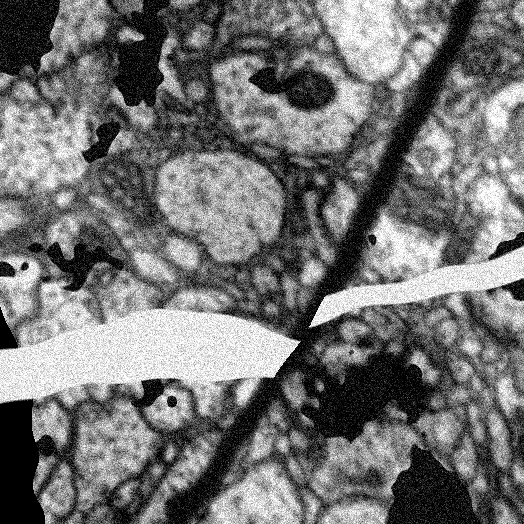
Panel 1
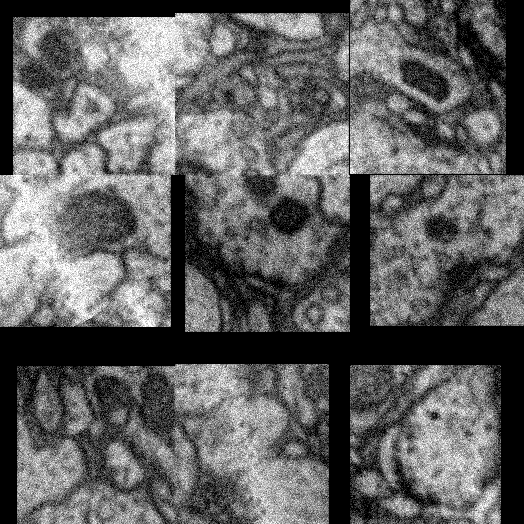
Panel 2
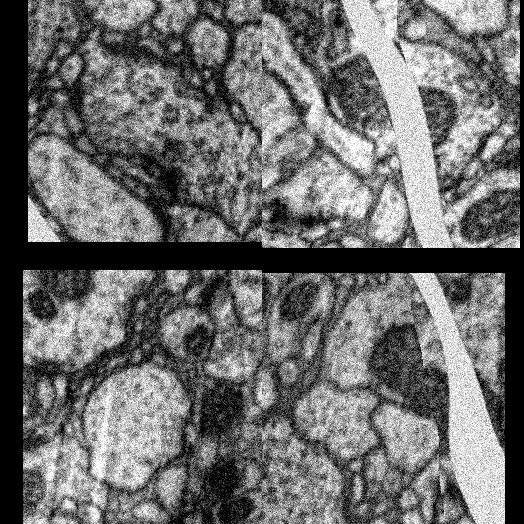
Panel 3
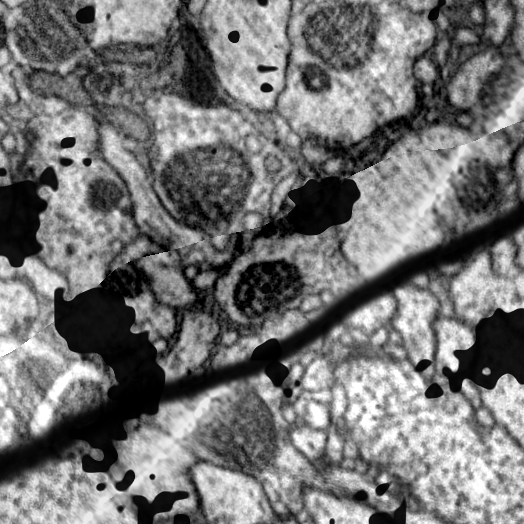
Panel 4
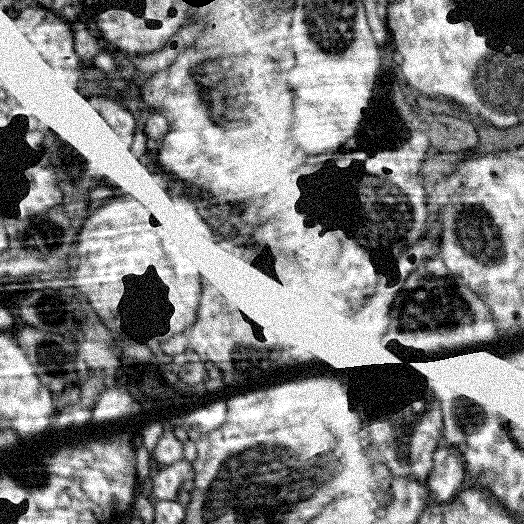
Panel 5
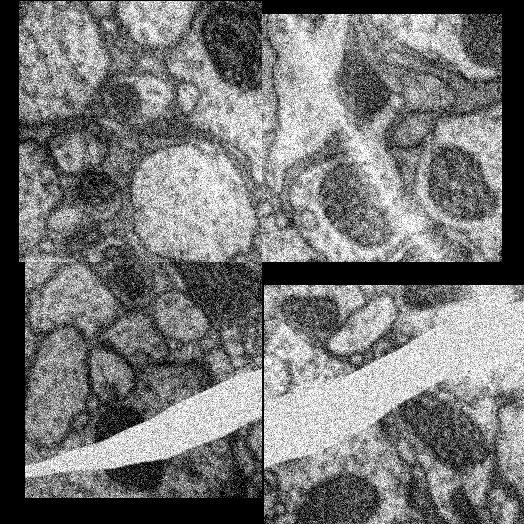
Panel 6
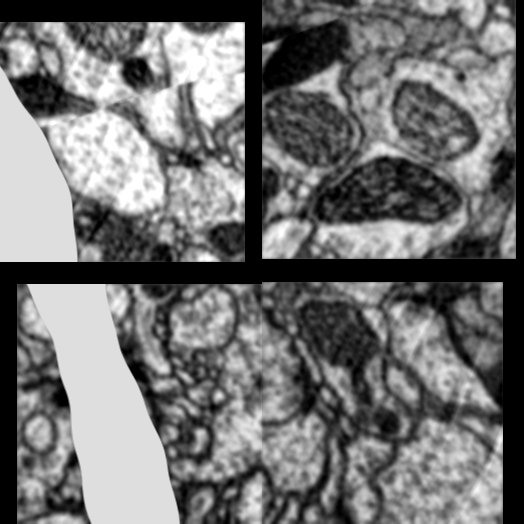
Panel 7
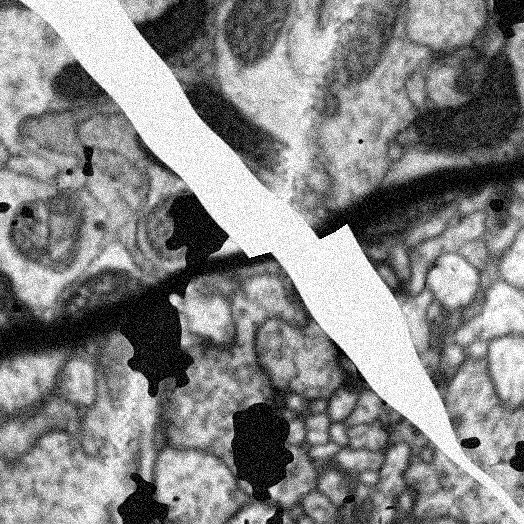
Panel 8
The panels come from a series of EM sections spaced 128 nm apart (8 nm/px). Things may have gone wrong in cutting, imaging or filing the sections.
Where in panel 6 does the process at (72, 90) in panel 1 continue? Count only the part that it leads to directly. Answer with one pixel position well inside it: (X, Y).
(73, 153)

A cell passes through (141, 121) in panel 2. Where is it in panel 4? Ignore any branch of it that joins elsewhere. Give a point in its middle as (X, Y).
(415, 309)

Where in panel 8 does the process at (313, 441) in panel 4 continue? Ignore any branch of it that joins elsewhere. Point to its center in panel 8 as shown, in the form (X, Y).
(332, 484)

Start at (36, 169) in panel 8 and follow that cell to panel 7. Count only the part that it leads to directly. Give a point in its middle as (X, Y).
(465, 57)

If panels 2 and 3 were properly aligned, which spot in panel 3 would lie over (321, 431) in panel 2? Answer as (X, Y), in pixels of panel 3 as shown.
(134, 332)

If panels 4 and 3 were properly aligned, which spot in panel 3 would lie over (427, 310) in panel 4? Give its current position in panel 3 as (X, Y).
(195, 18)

